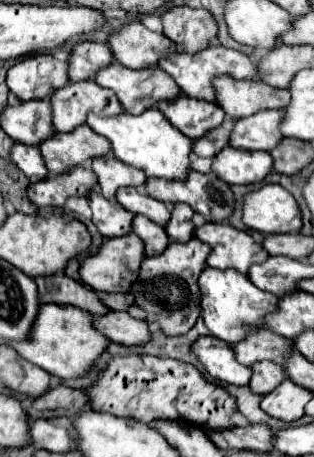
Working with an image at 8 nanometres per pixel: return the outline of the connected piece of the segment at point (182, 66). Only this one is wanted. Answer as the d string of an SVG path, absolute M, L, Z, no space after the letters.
M211 45L211 47L207 47L207 49L199 51L199 53L193 53L193 55L189 55L189 53L185 53L185 51L179 49L177 55L169 55L165 59L161 59L159 67L173 77L173 81L181 87L181 91L187 97L201 99L201 101L211 101L211 103L217 103L213 79L219 77L219 75L227 75L227 77L237 79L237 81L245 81L245 79L259 81L257 65L251 61L251 57L245 55L245 53L241 53L241 51L227 49L223 45Z

